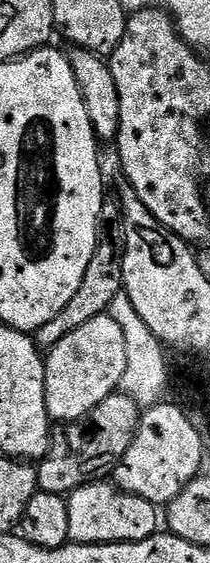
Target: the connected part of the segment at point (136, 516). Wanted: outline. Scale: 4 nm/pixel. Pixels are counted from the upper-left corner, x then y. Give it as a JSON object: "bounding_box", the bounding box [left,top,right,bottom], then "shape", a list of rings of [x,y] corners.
{"bounding_box":[67,481,159,543],"shape":[[[112,481],[85,483],[79,489],[70,491],[67,498],[69,500],[69,517],[71,519],[69,538],[74,543],[138,543],[147,537],[158,534],[159,511],[155,504],[138,495],[132,495],[129,491],[122,491]]]}

